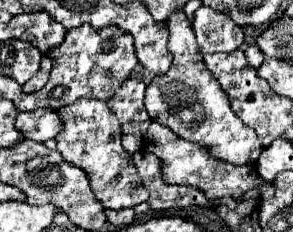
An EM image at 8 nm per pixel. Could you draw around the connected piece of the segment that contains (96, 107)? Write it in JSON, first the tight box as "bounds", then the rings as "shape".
{"bounds":[55,99,149,211],"shape":[[[79,99],[67,107],[61,107],[57,113],[65,123],[63,133],[59,133],[55,139],[57,151],[65,161],[81,167],[89,175],[91,189],[105,209],[119,211],[125,207],[135,207],[149,199],[149,191],[143,187],[131,155],[121,147],[119,121],[109,111],[107,103],[99,99]]]}

